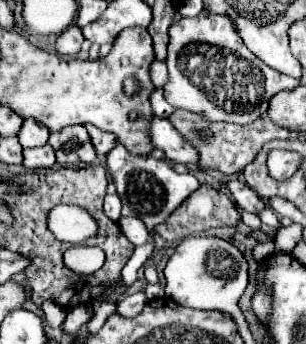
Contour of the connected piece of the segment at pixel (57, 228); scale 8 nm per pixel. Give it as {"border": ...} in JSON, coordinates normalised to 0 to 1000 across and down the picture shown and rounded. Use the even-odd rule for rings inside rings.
{"border":[[[203,590],[160,616],[160,669],[206,703],[271,709],[310,680],[310,645],[275,605]]]}

